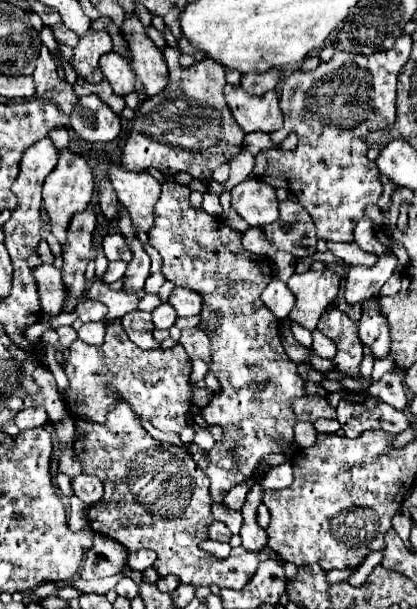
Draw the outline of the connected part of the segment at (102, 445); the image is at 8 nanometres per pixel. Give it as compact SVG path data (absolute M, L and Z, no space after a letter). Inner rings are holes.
M126 402L116 404L116 408L108 414L108 422L104 426L92 424L88 420L78 420L76 432L84 432L76 438L74 450L82 464L84 474L94 474L104 484L104 496L88 510L88 522L94 532L100 532L104 536L110 536L112 540L118 540L124 544L130 552L140 548L150 548L158 554L158 560L154 568L160 572L160 576L176 574L184 584L198 586L220 586L220 588L232 588L240 590L256 572L260 560L266 560L274 556L270 548L264 548L260 552L248 552L244 548L233 548L230 558L216 560L214 556L206 554L198 544L208 538L208 526L214 522L210 506L210 480L208 476L198 468L198 464L192 460L188 452L184 452L180 446L170 444L168 448L162 448L162 442L154 440L140 424L138 416L132 414L132 408Z

